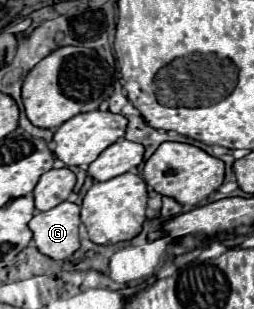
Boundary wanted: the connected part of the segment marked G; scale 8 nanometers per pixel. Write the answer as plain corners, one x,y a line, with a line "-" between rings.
68,200
34,214
28,226
34,232
36,248
52,260
66,260
80,248
80,208

